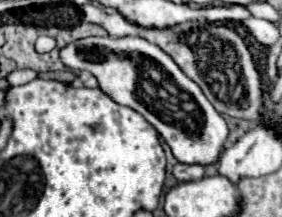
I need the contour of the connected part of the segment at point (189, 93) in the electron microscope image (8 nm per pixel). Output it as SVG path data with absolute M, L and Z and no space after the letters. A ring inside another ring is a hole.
M86 37L70 43L66 49L62 49L60 55L66 67L70 67L72 71L90 71L92 75L96 75L100 89L106 95L110 95L120 105L132 107L150 125L154 125L154 129L172 149L176 161L202 167L218 163L220 151L228 139L224 117L204 97L202 89L192 79L188 79L182 69L176 67L162 49L158 49L158 45L142 41L140 37ZM144 61L156 65L156 71L152 71L152 77L148 79L142 77L140 71L140 65Z

